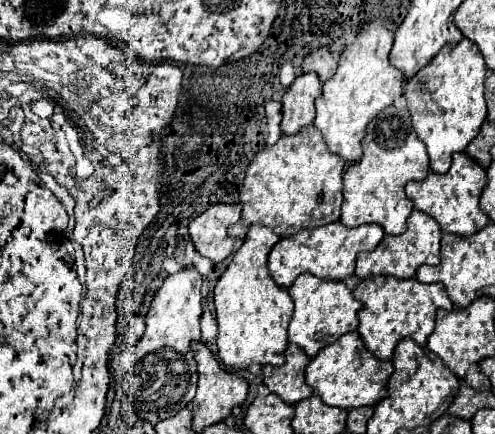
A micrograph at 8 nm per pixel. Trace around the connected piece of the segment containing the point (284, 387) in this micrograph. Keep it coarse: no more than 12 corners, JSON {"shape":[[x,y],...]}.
{"shape":[[286,349],[282,367],[262,369],[264,385],[290,405],[308,399],[304,381],[308,355]]}

